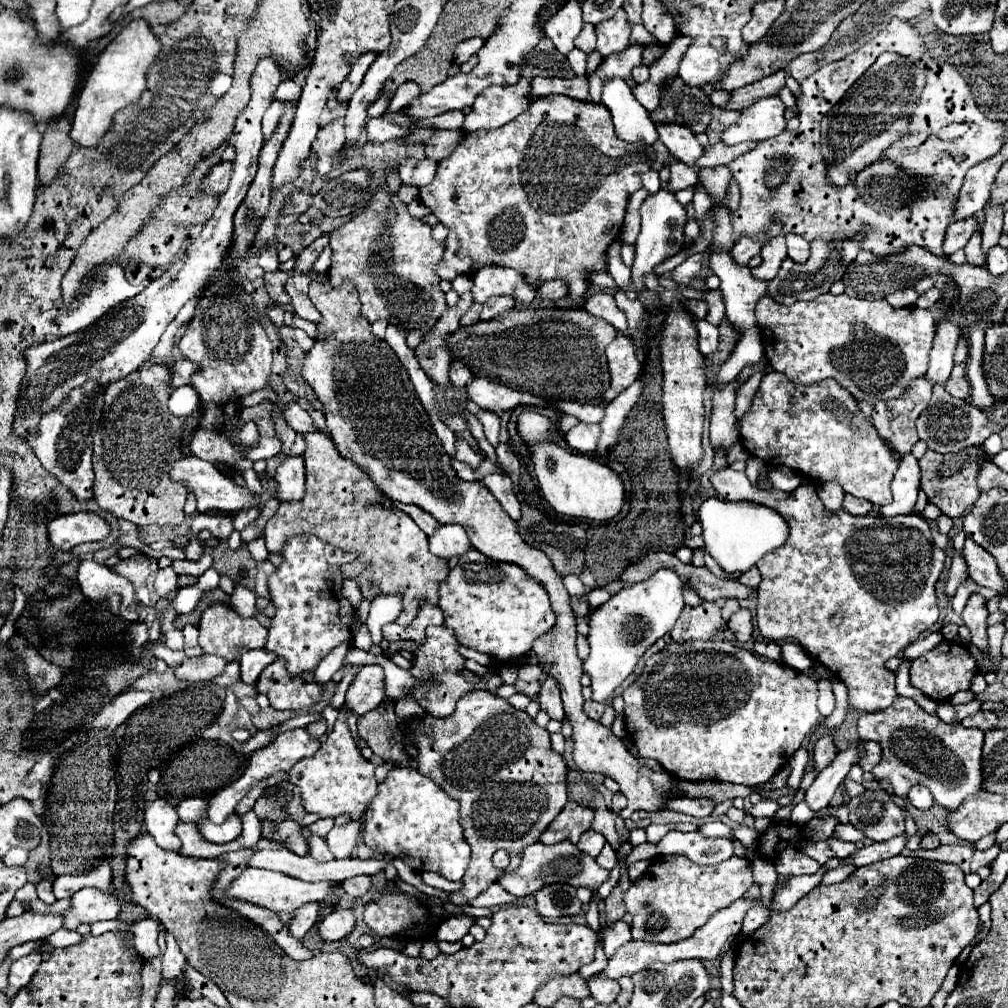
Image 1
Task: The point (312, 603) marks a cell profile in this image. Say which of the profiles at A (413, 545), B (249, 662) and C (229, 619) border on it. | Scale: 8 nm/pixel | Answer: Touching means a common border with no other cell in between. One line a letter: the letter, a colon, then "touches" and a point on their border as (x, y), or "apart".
A: touches (329, 542)
B: touches (270, 653)
C: touches (265, 638)

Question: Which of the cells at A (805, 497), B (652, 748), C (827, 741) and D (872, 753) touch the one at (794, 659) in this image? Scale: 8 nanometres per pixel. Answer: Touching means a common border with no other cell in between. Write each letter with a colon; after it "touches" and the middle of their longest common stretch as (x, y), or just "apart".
A: touches (807, 652)
B: touches (791, 667)
C: apart
D: apart

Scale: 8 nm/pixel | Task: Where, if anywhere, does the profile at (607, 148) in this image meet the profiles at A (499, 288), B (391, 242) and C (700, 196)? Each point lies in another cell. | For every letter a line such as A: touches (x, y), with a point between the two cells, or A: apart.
A: touches (507, 267)
B: touches (438, 262)
C: apart

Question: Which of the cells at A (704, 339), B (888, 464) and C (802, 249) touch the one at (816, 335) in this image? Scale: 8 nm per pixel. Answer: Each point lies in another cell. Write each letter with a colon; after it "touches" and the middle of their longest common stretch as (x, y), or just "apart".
A: apart
B: touches (817, 382)
C: apart

